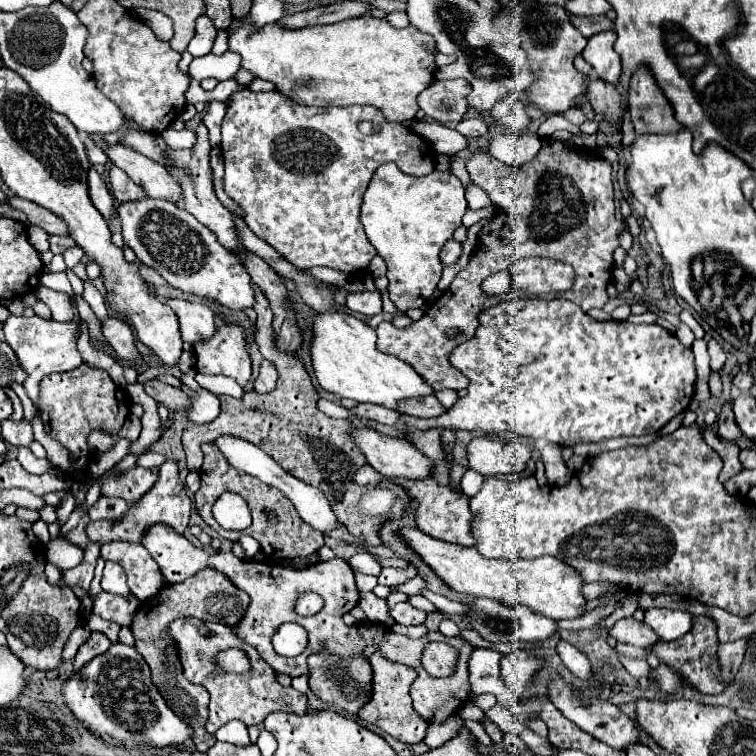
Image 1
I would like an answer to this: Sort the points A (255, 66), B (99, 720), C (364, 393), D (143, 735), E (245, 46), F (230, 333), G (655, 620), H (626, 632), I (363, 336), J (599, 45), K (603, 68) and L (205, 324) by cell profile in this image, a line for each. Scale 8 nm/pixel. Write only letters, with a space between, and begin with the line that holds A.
A E
B D
C I
F
G
H
J K
L

